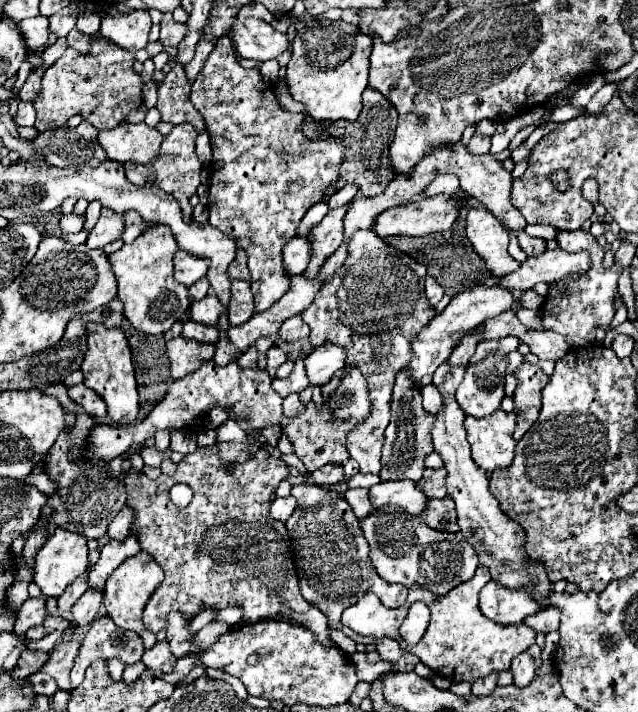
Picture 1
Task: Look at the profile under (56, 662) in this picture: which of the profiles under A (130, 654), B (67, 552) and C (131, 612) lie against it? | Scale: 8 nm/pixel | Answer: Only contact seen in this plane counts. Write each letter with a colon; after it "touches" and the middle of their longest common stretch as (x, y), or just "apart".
A: touches (72, 666)
B: apart
C: apart

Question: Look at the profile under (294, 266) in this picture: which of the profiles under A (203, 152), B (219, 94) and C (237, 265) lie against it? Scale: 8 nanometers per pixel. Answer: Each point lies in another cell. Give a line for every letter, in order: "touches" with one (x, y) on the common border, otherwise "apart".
A: apart
B: touches (283, 257)
C: apart

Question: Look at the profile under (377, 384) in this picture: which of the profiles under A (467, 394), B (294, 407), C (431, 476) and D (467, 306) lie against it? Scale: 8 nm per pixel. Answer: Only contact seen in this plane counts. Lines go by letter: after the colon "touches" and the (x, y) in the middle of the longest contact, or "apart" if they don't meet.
A: apart
B: apart
C: apart
D: touches (416, 338)

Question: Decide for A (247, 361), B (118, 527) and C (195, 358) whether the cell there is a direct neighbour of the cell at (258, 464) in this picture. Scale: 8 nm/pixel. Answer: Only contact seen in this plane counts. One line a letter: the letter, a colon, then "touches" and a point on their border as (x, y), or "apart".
A: apart
B: touches (132, 518)
C: apart

